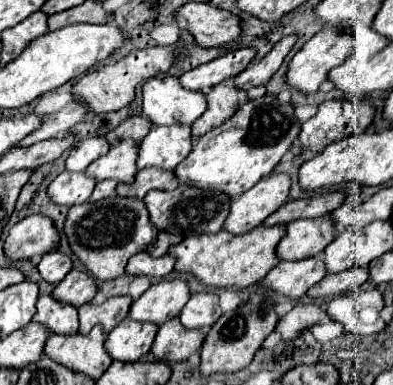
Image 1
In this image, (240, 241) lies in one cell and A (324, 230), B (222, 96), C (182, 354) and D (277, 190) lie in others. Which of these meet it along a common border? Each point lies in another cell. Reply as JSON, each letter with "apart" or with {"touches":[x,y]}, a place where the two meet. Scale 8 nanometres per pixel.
{"A":{"touches":[279,243]},"B":"apart","C":"apart","D":{"touches":[240,234]}}

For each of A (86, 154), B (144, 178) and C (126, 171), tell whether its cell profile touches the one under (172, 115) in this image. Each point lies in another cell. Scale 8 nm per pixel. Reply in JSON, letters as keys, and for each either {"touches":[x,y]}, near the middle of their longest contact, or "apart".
{"A":"apart","B":"apart","C":"apart"}

